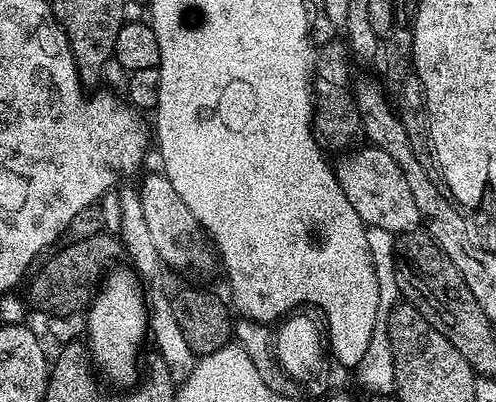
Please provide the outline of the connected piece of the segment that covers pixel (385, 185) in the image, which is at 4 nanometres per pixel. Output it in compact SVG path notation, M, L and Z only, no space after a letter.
M364 144L341 158L344 159L334 166L336 179L342 192L346 192L346 200L354 204L354 212L358 212L365 226L386 228L386 232L399 236L421 225L418 204L414 204L414 195L406 185L406 176L402 176L402 168L398 168L398 164L394 164L386 152L377 146Z

